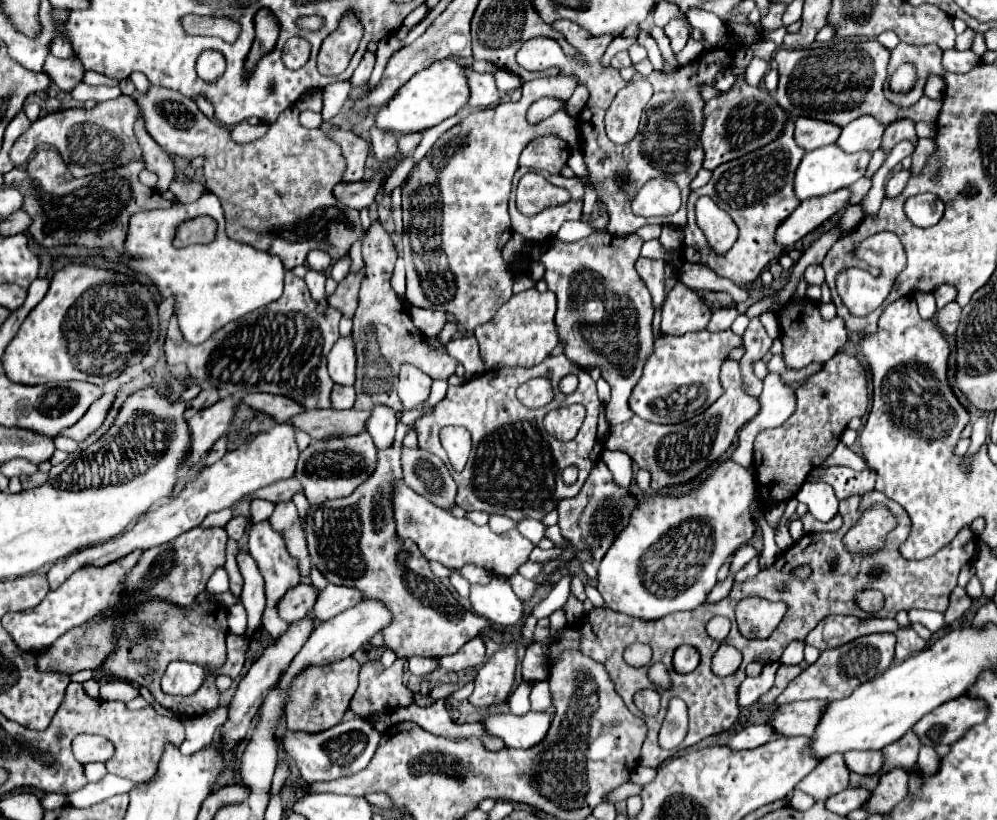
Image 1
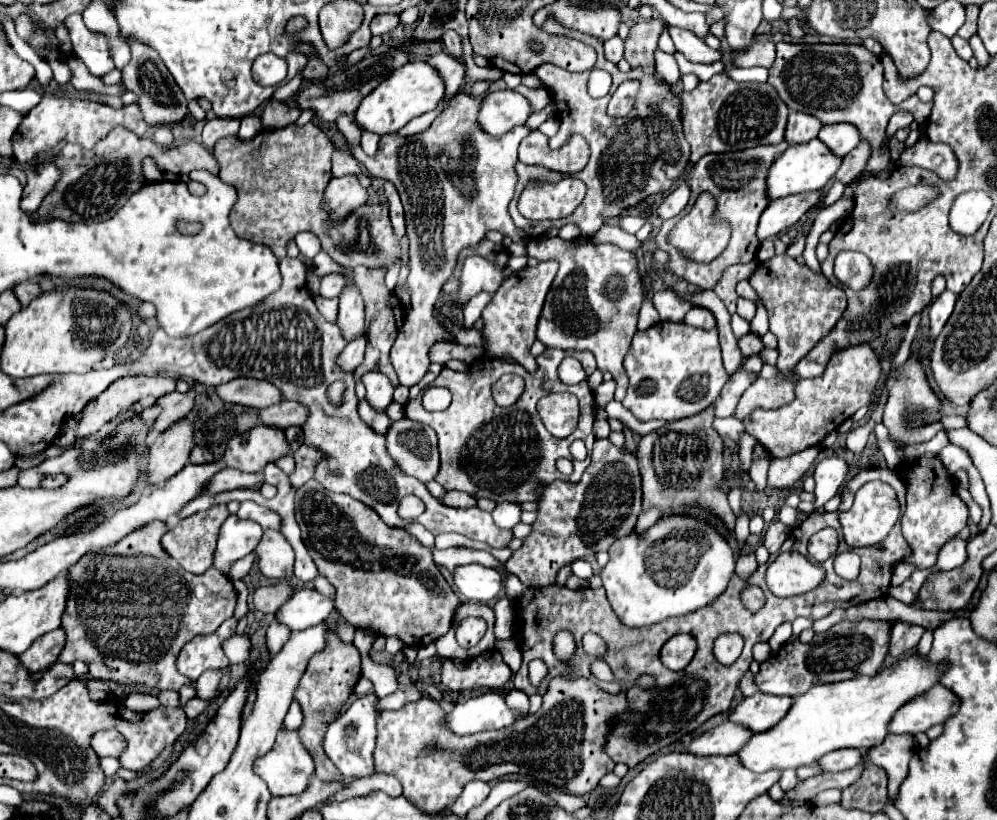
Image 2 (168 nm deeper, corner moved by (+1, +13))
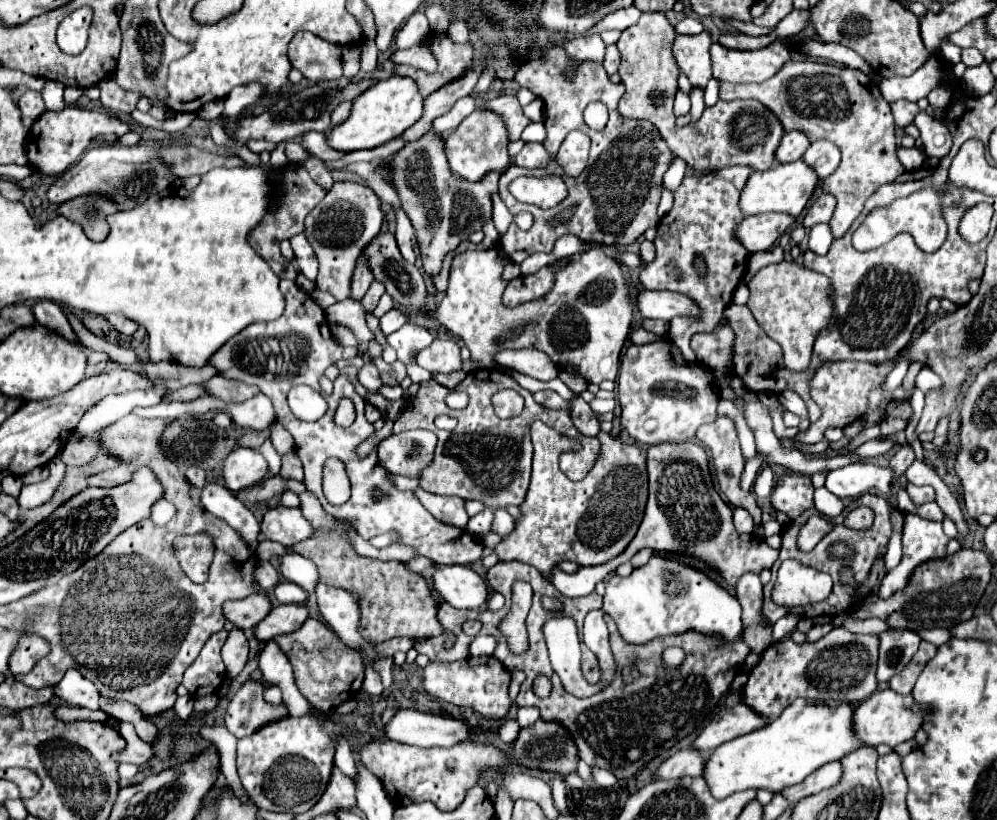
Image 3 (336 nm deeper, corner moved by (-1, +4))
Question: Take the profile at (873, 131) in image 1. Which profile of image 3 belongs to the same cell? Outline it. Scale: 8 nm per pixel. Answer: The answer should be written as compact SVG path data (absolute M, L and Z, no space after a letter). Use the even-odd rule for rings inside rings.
M815 141L809 145L807 153L803 155L803 159L817 171L817 175L829 177L831 173L835 173L835 169L839 167L841 161L841 151L835 143L831 141Z

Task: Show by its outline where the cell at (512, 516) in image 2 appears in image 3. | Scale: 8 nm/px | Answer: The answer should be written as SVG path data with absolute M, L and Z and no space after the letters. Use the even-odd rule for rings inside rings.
M485 509L483 513L469 519L467 531L471 535L475 535L475 537L483 537L483 535L487 535L491 531L491 525L493 525L493 513L491 513L491 509Z

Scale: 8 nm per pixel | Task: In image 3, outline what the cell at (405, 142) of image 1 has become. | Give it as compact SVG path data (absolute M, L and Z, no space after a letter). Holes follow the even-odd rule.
M305 133L303 135L303 147L313 153L315 157L323 159L323 161L339 161L341 157L345 157L349 151L337 151L331 149L327 143L327 135L325 133Z

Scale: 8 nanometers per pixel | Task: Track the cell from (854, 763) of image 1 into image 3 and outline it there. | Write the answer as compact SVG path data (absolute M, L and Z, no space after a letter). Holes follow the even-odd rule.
M839 761L827 763L827 765L819 767L815 773L811 773L811 777L805 777L799 785L793 785L791 789L783 789L783 795L787 797L789 803L797 803L803 797L815 795L823 789L837 785L841 781L841 777L843 777L843 765Z

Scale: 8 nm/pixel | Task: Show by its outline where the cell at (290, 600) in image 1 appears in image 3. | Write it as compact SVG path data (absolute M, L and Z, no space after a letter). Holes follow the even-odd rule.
M253 593L247 599L227 601L227 605L223 605L223 615L227 617L227 621L243 631L253 629L259 621L263 621L263 617L267 617L269 611L271 599L265 593Z

